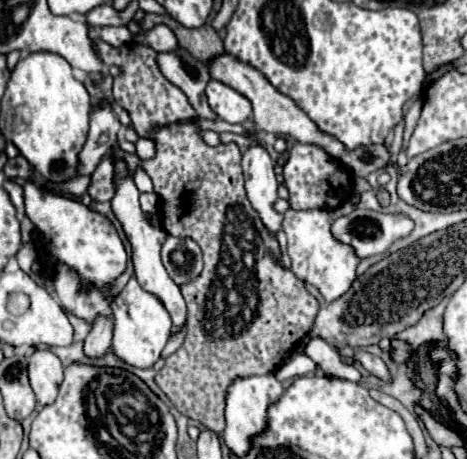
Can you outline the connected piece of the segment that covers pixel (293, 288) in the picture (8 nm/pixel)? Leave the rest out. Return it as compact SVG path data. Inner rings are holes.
M93 28L91 38L95 46L99 46L99 56L105 64L121 66L123 74L113 82L115 102L129 110L133 128L139 136L153 138L157 142L157 156L149 160L134 161L137 165L130 165L128 153L117 150L106 156L91 174L91 182L87 192L97 202L109 202L117 192L117 182L114 182L114 161L123 160L127 163L128 175L133 177L137 167L143 168L153 184L155 192L161 198L161 218L163 228L167 234L177 238L193 238L205 260L205 268L195 282L181 286L183 298L187 302L187 336L183 346L165 360L165 366L157 372L155 384L167 394L167 398L177 406L177 410L205 428L223 434L225 430L225 400L227 388L237 378L249 378L257 374L271 374L275 372L285 358L295 350L303 334L311 330L315 314L319 312L319 302L307 292L305 284L295 278L291 270L287 270L281 262L281 248L275 238L261 222L257 210L251 206L245 188L243 188L243 172L241 172L241 150L237 144L219 144L207 146L199 138L199 128L195 124L175 124L177 120L197 118L193 106L189 104L187 96L171 84L159 70L157 52L151 46L129 42L127 46L115 48L107 42L99 40L99 32ZM151 126L163 126L159 132L151 132Z

